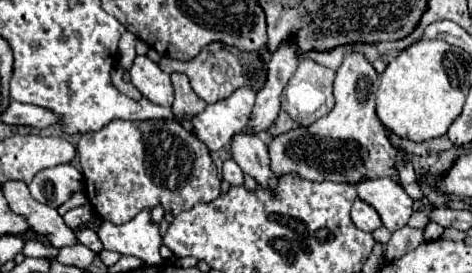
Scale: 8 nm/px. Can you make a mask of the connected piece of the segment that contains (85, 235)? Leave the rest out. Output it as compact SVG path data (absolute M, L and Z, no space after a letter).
M79 229L77 231L77 241L79 243L83 243L83 245L87 245L93 253L99 253L103 247L101 247L101 241L97 239L97 233L93 231L93 229Z

